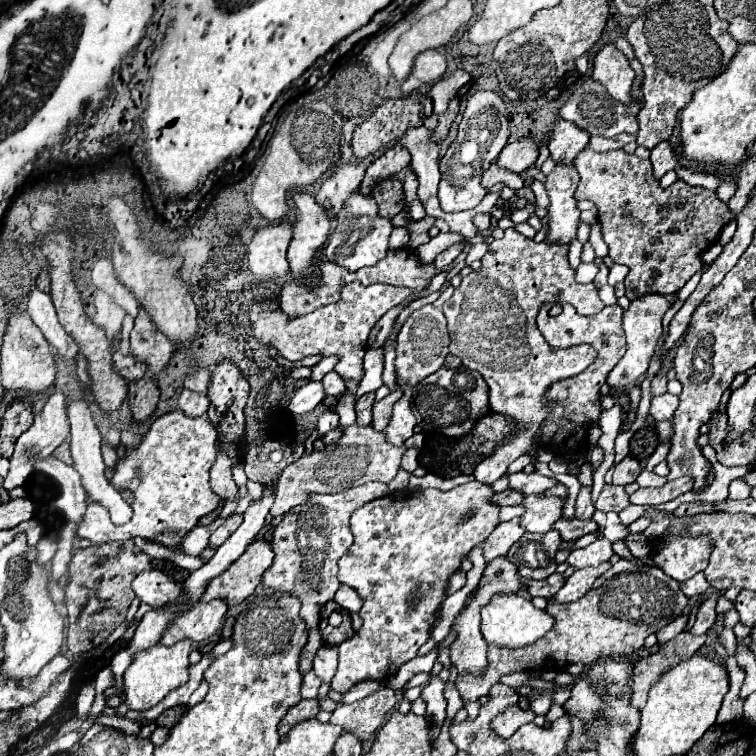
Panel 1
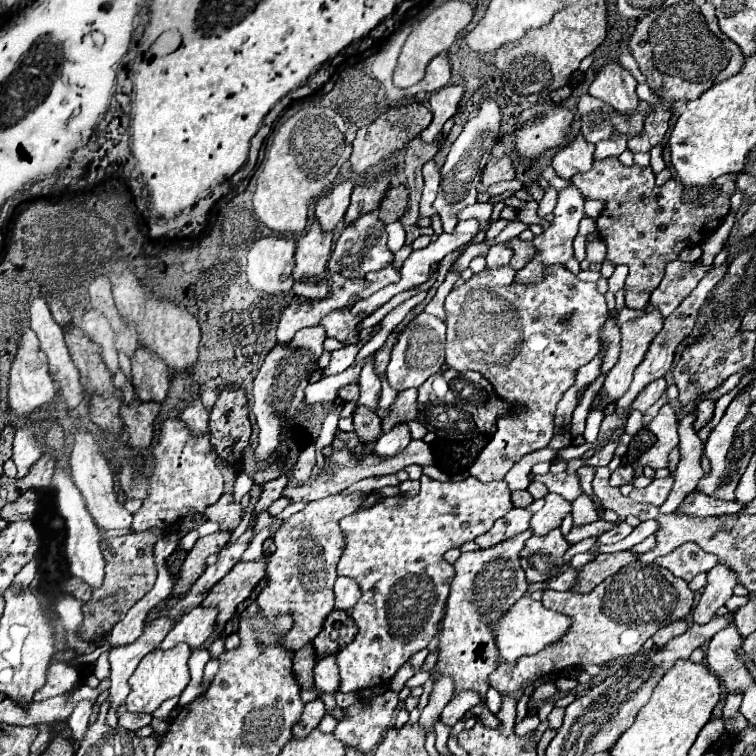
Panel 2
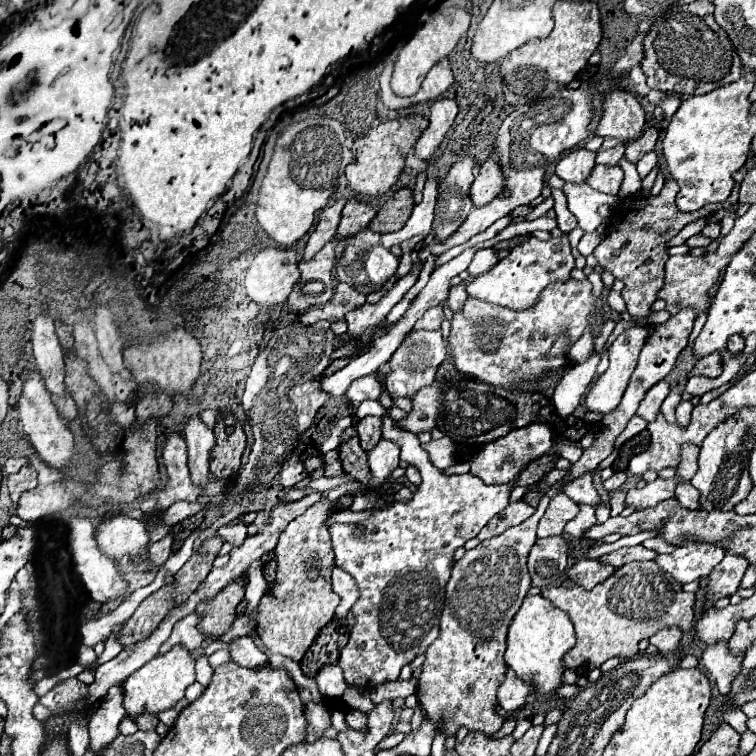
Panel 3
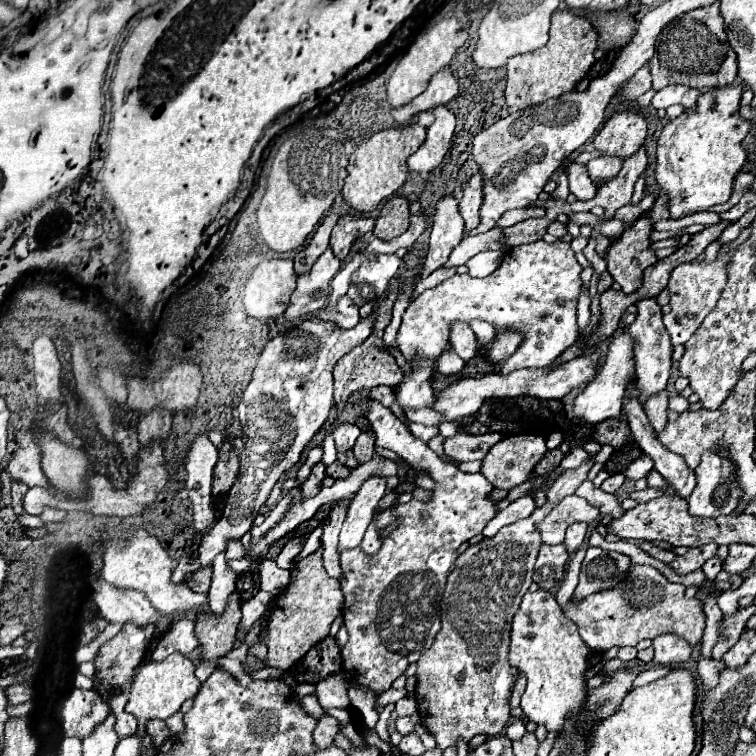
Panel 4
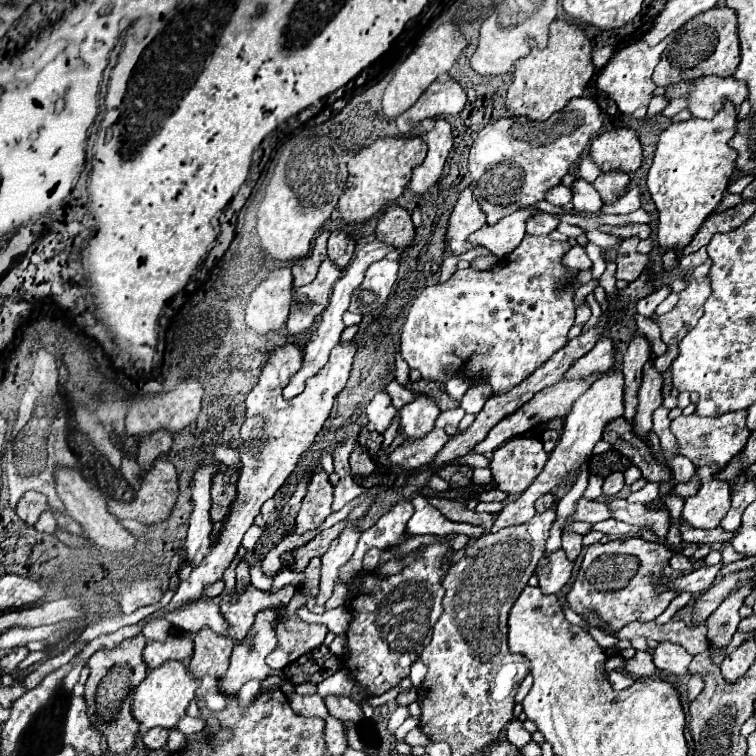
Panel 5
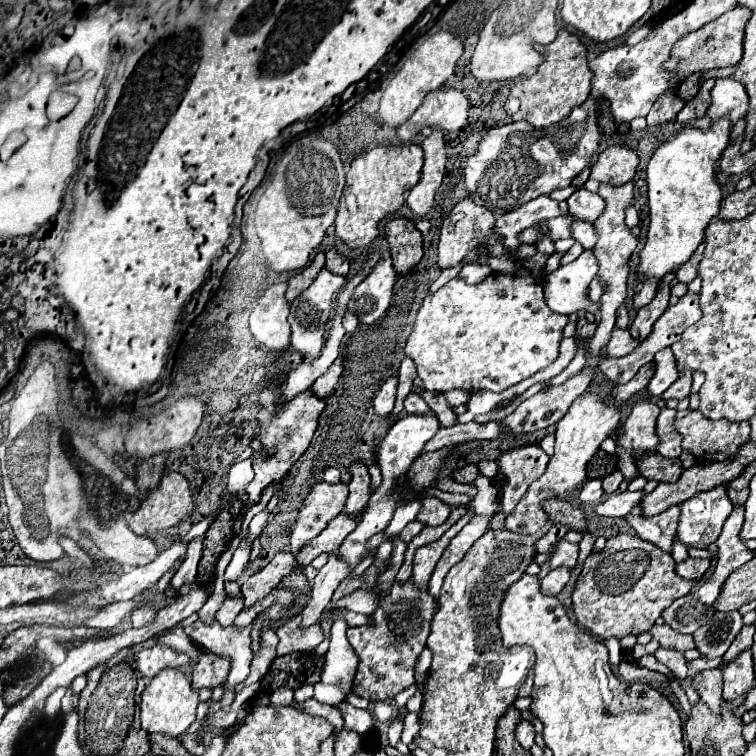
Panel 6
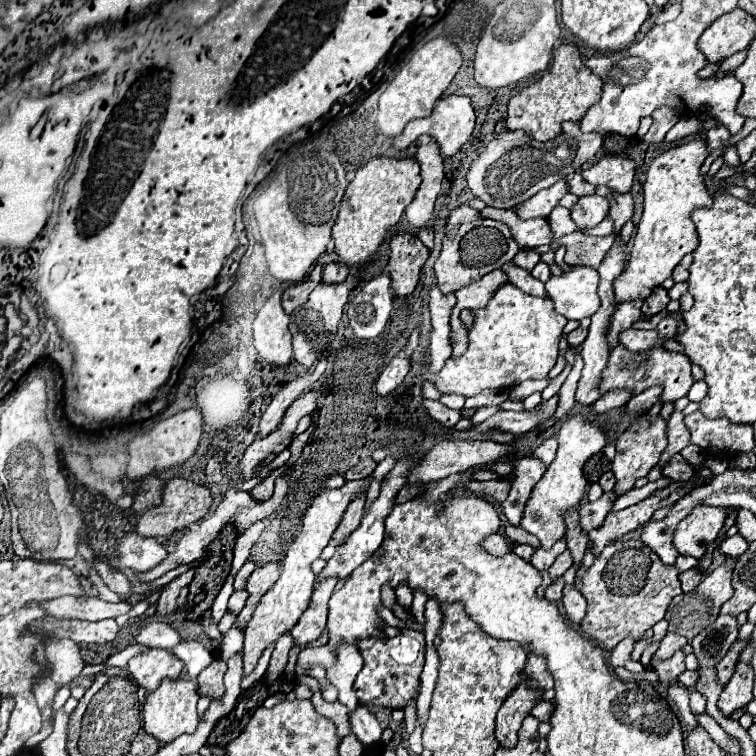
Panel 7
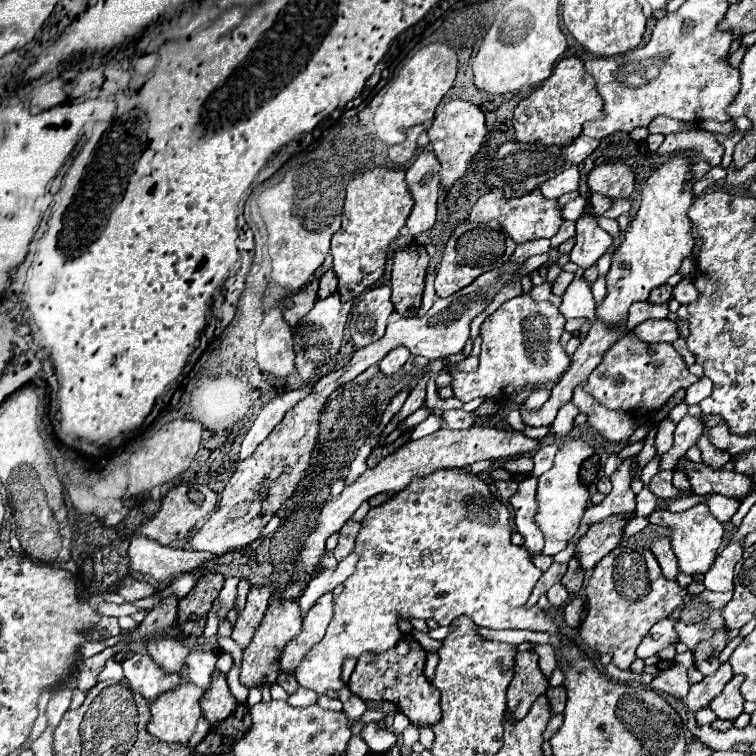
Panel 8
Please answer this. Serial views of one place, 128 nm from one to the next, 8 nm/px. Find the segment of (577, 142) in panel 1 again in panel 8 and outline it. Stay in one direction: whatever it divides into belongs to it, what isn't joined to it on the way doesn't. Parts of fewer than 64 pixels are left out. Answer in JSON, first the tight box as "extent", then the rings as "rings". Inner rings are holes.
{"extent":[570,212,614,270],"rings":[[[590,212],[582,214],[576,222],[576,244],[570,252],[570,260],[586,270],[594,266],[612,244],[614,238],[598,226],[596,218]]]}

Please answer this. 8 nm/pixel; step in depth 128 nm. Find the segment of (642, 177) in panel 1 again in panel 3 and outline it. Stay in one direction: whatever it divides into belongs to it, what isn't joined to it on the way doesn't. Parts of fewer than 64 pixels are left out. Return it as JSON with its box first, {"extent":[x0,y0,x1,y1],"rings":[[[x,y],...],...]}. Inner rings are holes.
{"extent":[586,166,748,324],"rings":[[[594,166],[592,174],[588,176],[586,184],[594,190],[606,192],[606,194],[618,194],[622,184],[622,168],[620,166]],[[740,168],[736,172],[736,176],[734,176],[736,184],[734,184],[734,190],[732,190],[732,194],[728,196],[726,202],[706,204],[704,208],[700,208],[696,212],[680,212],[676,208],[674,198],[676,198],[678,184],[674,180],[666,180],[666,186],[658,196],[650,196],[650,194],[642,192],[634,198],[622,200],[616,208],[612,208],[606,238],[596,246],[596,250],[592,254],[604,270],[612,272],[614,278],[618,278],[626,284],[624,290],[622,290],[622,298],[628,306],[628,314],[632,316],[632,320],[636,324],[642,324],[652,314],[652,304],[658,298],[658,292],[662,288],[664,264],[668,260],[666,242],[670,238],[674,238],[688,222],[692,222],[696,218],[706,218],[706,216],[714,214],[720,208],[730,208],[732,204],[736,204],[738,202],[740,182],[746,176],[746,172],[748,172],[746,168]]]}

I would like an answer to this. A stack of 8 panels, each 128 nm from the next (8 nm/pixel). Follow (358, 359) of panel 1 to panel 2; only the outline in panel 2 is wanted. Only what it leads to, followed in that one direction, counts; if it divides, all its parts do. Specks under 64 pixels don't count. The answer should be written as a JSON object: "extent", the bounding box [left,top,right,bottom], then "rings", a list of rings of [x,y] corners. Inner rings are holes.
{"extent":[320,300,364,344],"rings":[[[354,300],[344,308],[344,310],[334,310],[332,314],[328,314],[320,324],[326,328],[326,336],[332,336],[336,340],[342,340],[346,344],[354,344],[356,338],[356,324],[364,318],[364,316],[352,316],[350,314],[350,306],[354,304]]]}

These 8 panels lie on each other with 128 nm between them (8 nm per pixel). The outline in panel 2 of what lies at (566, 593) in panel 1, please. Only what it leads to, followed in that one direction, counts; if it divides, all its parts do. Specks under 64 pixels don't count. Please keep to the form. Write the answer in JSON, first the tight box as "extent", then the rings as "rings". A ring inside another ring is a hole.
{"extent":[572,550,638,592],"rings":[[[630,550],[624,552],[614,552],[614,554],[598,554],[592,562],[588,562],[580,570],[580,580],[572,590],[578,592],[590,592],[596,584],[600,584],[604,578],[616,574],[622,566],[638,562],[638,556]]]}

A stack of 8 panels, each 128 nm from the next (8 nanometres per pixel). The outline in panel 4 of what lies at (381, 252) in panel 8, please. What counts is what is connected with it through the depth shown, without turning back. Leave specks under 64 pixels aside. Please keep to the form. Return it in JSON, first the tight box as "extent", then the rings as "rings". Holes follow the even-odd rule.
{"extent":[342,124,426,212],"rings":[[[412,124],[406,128],[380,130],[360,148],[356,148],[356,152],[350,154],[350,162],[346,168],[348,176],[344,180],[344,190],[342,190],[344,202],[350,206],[350,210],[372,212],[384,198],[390,198],[398,188],[402,188],[408,176],[406,158],[424,144],[424,138],[426,130],[420,124]]]}

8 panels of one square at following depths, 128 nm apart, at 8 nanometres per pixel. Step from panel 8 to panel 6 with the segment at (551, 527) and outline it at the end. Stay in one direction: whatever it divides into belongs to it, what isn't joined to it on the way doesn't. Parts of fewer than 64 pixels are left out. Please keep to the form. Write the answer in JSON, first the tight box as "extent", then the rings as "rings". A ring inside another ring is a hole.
{"extent":[506,394,620,534],"rings":[[[584,394],[572,402],[566,416],[556,424],[556,452],[546,466],[546,472],[528,488],[528,492],[518,502],[516,510],[506,516],[506,528],[512,532],[532,534],[544,528],[548,514],[544,512],[544,502],[550,498],[566,498],[576,492],[586,482],[586,464],[598,452],[600,442],[616,430],[620,420],[618,406],[610,398],[600,398],[598,394]]]}

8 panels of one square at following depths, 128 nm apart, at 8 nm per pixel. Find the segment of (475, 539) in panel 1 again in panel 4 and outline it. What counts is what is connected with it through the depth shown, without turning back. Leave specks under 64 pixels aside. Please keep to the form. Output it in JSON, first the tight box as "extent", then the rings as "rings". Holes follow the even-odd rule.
{"extent":[340,400,494,694],"rings":[[[376,400],[368,402],[368,414],[366,414],[374,434],[376,444],[384,446],[398,456],[402,456],[412,468],[426,470],[436,482],[436,488],[432,490],[430,502],[418,502],[410,500],[408,504],[398,506],[396,510],[382,510],[376,514],[376,526],[378,532],[384,530],[390,522],[400,520],[398,528],[382,538],[382,548],[374,556],[366,556],[360,548],[342,552],[340,564],[344,570],[342,576],[342,592],[344,592],[344,626],[348,628],[348,644],[342,648],[342,666],[344,676],[352,682],[358,682],[362,686],[368,686],[376,694],[386,692],[392,682],[406,672],[406,668],[414,662],[418,662],[424,648],[432,646],[434,636],[440,630],[440,600],[444,594],[444,584],[448,574],[454,568],[454,560],[458,556],[458,546],[462,542],[468,542],[472,536],[480,534],[484,526],[494,518],[494,502],[488,500],[488,494],[492,490],[492,484],[484,478],[484,474],[464,474],[456,466],[442,462],[422,440],[414,438],[410,430],[392,414],[390,408],[376,404]]]}

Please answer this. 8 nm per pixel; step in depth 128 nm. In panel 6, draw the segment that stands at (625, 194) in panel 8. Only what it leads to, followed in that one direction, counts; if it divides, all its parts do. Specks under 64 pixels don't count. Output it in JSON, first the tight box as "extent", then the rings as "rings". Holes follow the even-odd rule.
{"extent":[590,146,638,186],"rings":[[[610,146],[598,156],[596,164],[590,168],[590,180],[622,186],[634,178],[636,166],[638,156],[634,150],[626,146]]]}

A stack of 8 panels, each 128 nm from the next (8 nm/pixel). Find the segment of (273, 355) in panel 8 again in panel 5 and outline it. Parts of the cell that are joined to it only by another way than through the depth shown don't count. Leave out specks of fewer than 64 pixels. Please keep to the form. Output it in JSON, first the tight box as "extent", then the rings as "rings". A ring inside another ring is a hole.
{"extent":[246,268,292,334],"rings":[[[280,268],[252,292],[246,306],[246,324],[256,334],[270,334],[286,328],[292,302],[292,274],[290,268]]]}

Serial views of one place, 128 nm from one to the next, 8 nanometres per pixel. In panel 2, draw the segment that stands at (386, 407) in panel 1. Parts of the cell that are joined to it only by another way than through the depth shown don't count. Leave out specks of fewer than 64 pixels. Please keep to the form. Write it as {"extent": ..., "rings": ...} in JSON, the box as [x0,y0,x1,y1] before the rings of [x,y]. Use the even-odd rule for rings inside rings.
{"extent":[382,388,418,432],"rings":[[[408,388],[398,392],[396,402],[390,406],[390,416],[382,420],[382,432],[388,432],[396,424],[408,424],[418,418],[418,404],[416,404],[418,388]]]}

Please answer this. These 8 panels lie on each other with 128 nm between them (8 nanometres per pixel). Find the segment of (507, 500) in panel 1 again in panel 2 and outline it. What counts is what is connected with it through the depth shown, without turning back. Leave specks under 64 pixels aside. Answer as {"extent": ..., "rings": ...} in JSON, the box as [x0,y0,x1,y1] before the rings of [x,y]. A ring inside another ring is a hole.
{"extent":[512,490,534,508],"rings":[[[526,490],[512,492],[512,504],[514,504],[516,508],[528,508],[532,502],[534,502],[534,498],[532,498]]]}

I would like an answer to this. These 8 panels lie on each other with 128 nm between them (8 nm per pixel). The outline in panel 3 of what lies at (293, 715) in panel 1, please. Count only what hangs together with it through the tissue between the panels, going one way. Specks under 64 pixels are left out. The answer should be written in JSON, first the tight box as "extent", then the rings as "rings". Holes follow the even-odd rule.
{"extent":[306,702,330,742],"rings":[[[308,702],[306,704],[306,720],[308,720],[306,742],[316,742],[324,736],[324,730],[330,728],[330,710],[322,704]]]}

